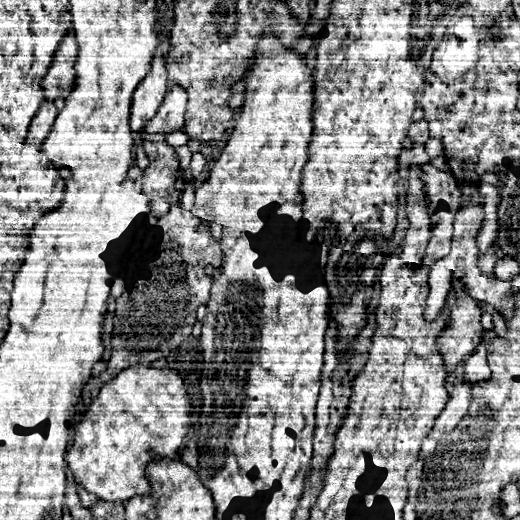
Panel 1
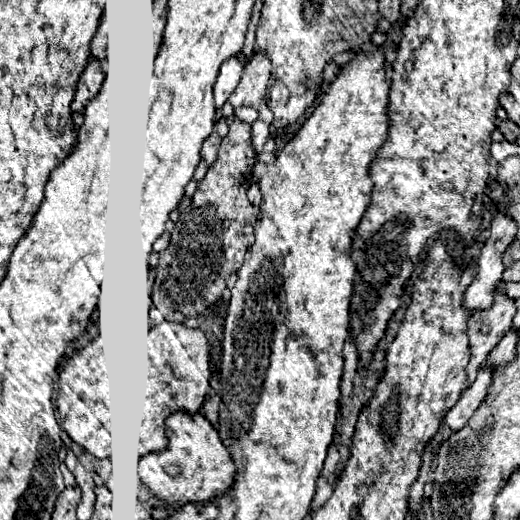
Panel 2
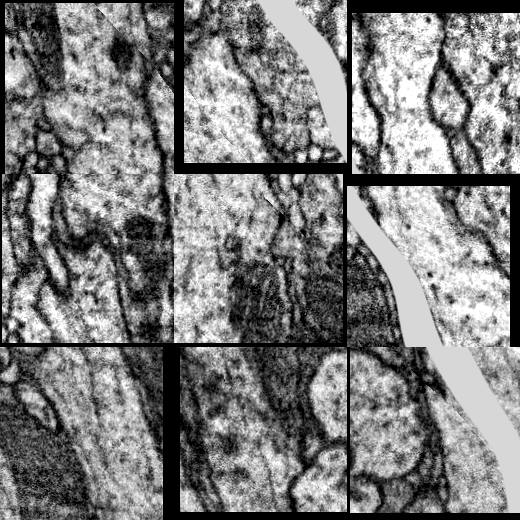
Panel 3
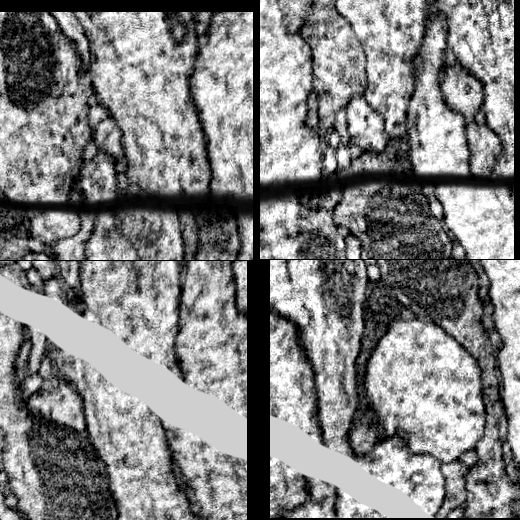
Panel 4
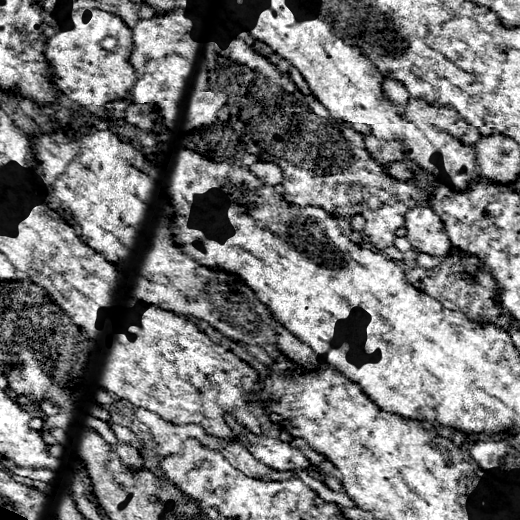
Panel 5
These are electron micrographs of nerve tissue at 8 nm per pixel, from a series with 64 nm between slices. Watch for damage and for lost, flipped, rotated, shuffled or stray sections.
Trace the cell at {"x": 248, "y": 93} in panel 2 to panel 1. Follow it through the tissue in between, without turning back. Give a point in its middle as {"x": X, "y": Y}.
{"x": 170, "y": 118}

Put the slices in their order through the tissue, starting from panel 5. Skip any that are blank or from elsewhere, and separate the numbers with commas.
5, 4, 3, 1, 2

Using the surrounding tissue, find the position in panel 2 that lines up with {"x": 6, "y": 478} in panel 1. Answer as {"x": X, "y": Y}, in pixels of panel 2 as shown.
{"x": 0, "y": 422}

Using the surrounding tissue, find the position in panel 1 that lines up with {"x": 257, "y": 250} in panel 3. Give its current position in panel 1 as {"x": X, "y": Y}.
{"x": 238, "y": 261}

